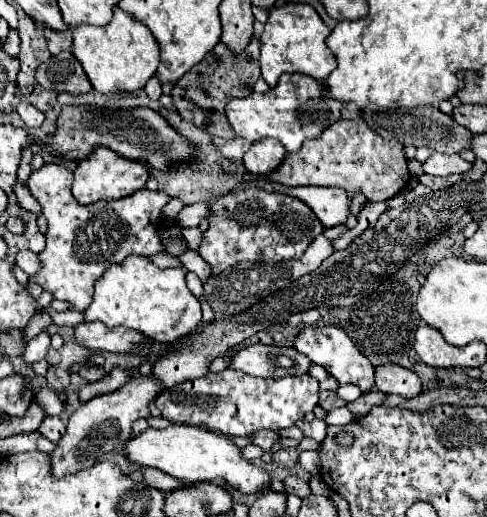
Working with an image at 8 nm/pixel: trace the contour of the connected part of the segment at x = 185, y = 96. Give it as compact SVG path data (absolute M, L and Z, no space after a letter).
M251 36L249 44L243 48L241 54L231 52L227 44L219 42L193 70L189 70L189 74L185 74L185 78L181 78L181 82L173 86L171 90L173 106L177 108L183 120L193 122L197 128L205 130L207 134L233 140L235 134L233 134L231 124L227 122L225 106L235 98L249 96L249 92L253 92L253 84L257 82L257 78L261 78L257 36Z

